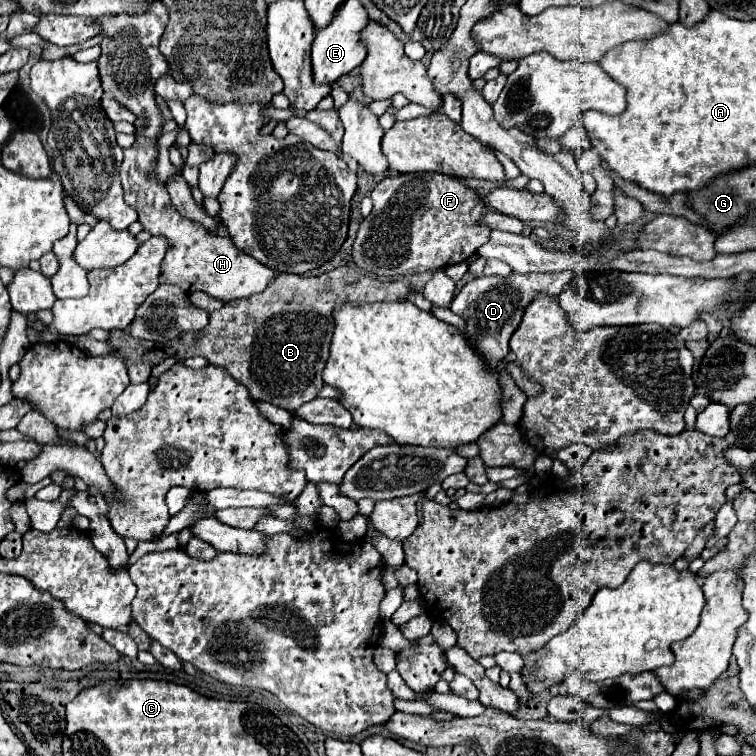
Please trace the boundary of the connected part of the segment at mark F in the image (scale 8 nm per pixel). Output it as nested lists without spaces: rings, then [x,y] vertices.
[[[407,172],[385,176],[385,180],[373,188],[371,200],[373,212],[359,226],[353,244],[353,260],[359,268],[373,272],[375,276],[395,278],[407,274],[423,274],[429,270],[459,264],[469,260],[491,236],[491,228],[481,224],[481,218],[491,212],[491,208],[481,200],[477,190],[465,186],[463,178],[459,176],[443,172]]]

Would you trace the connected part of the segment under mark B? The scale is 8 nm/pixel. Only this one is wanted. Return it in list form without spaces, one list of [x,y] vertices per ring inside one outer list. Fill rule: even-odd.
[[[349,266],[335,268],[315,278],[277,272],[261,294],[225,302],[221,310],[211,312],[209,324],[199,332],[183,332],[167,344],[155,344],[137,340],[123,330],[109,330],[107,342],[113,346],[113,354],[125,360],[131,384],[147,382],[151,368],[171,356],[175,356],[177,362],[203,356],[241,382],[253,400],[265,400],[295,412],[301,404],[313,400],[323,386],[321,374],[329,358],[333,336],[331,312],[343,302],[393,302],[407,298],[409,292],[411,286],[401,280],[381,282]]]

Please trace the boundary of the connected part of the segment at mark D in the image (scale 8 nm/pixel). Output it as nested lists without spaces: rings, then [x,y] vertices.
[[[513,272],[507,280],[499,280],[495,276],[477,276],[453,298],[451,310],[465,320],[465,340],[467,344],[483,358],[487,368],[495,370],[509,354],[509,338],[515,332],[525,306],[533,300],[535,292],[551,292],[561,294],[561,290],[573,280],[573,272],[557,272],[557,274],[517,274]]]

